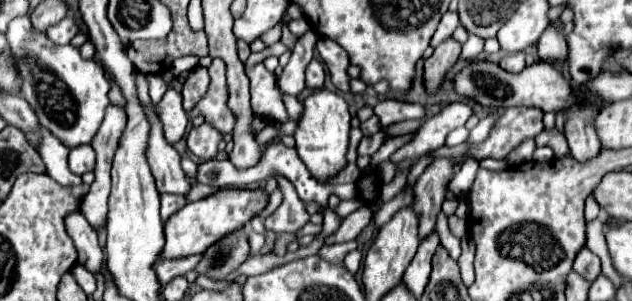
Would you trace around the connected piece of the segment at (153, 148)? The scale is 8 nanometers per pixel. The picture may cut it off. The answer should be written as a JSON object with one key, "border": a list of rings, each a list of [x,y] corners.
{"border":[[[143,107],[147,113],[147,121],[151,121],[151,137],[147,143],[147,163],[157,181],[159,193],[177,193],[185,195],[191,187],[187,175],[181,169],[179,153],[173,145],[167,145],[163,137],[163,125],[159,125],[159,117],[155,117],[153,107]]]}

